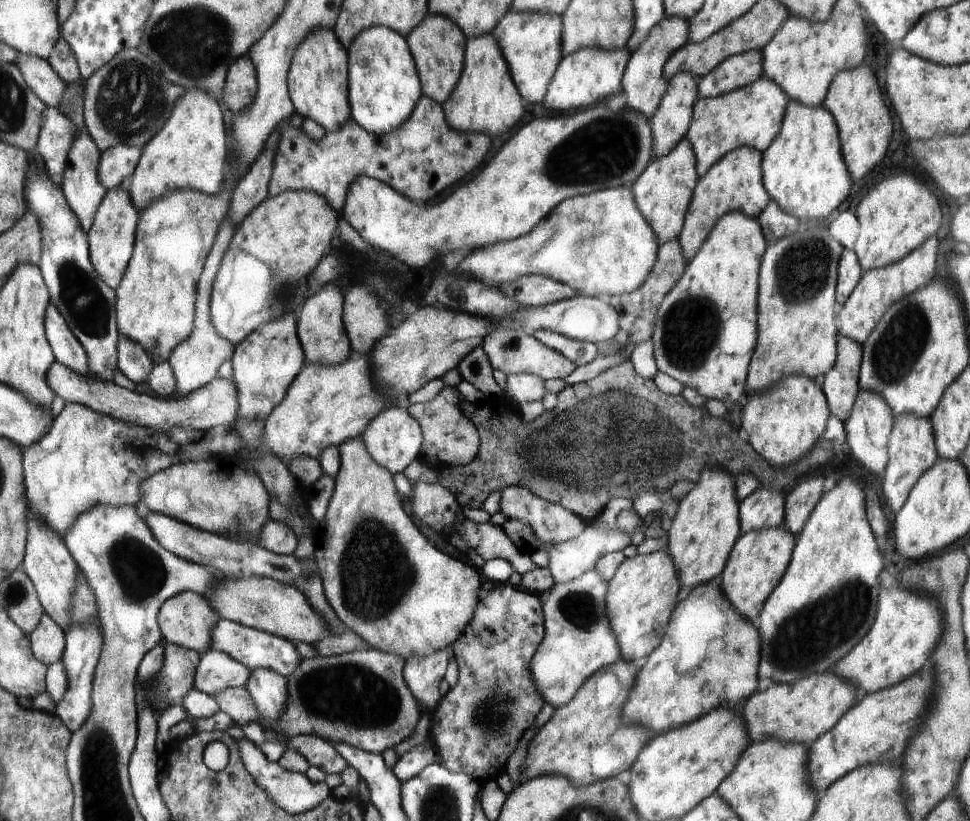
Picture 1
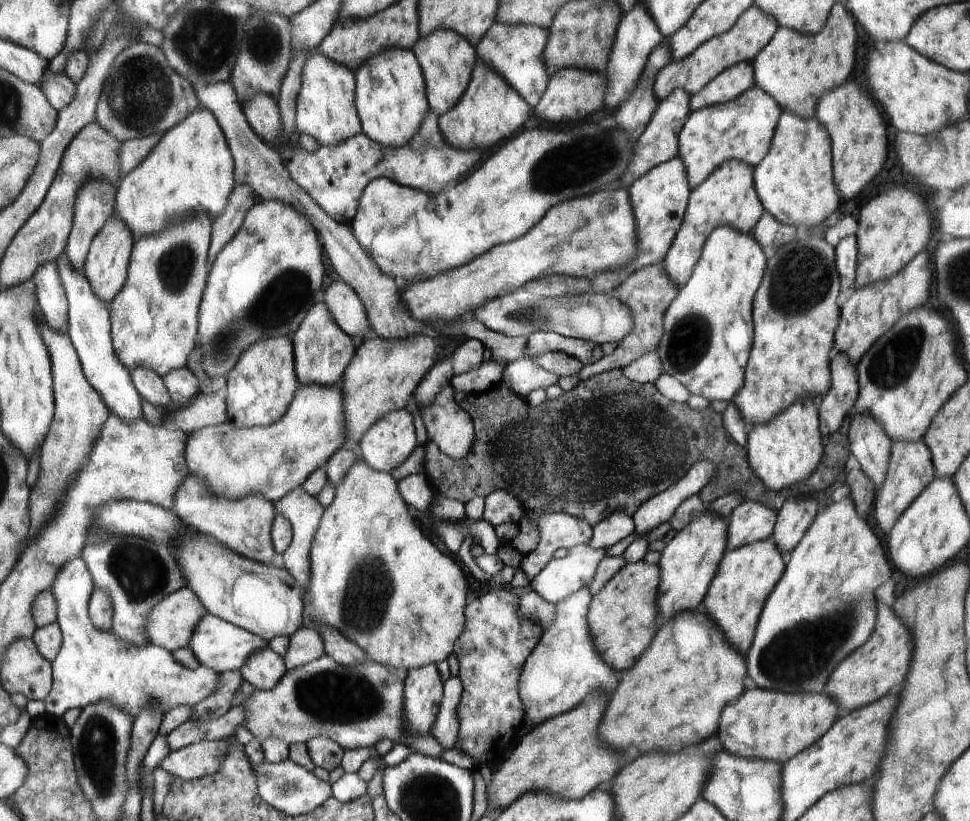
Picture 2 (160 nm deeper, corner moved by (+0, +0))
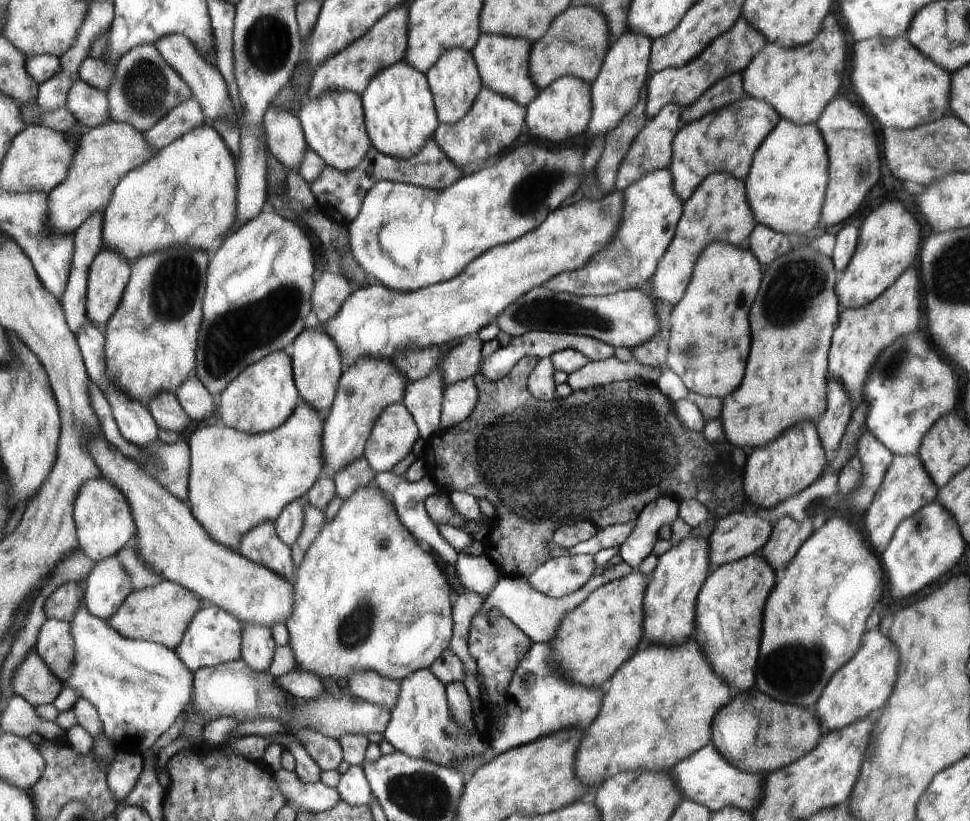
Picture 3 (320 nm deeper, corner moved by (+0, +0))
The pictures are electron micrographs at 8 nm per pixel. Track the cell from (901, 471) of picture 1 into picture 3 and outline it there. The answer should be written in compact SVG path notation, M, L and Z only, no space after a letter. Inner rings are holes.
M894 455L882 484L875 492L864 516L864 528L866 528L868 542L870 542L872 550L880 556L892 540L892 535L898 525L904 519L918 512L924 505L934 502L938 491L939 489L923 467L919 455Z

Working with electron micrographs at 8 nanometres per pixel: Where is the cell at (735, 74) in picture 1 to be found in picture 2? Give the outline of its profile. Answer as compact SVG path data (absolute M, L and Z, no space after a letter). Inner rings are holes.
M751 61L736 63L728 67L722 74L712 79L702 91L691 98L692 112L704 107L715 107L717 104L730 103L738 99L755 84L755 70Z

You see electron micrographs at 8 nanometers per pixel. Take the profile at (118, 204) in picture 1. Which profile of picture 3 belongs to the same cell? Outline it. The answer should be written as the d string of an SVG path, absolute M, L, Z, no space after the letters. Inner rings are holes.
M104 247L91 264L87 280L87 318L102 332L122 300L130 275L131 262L116 250Z

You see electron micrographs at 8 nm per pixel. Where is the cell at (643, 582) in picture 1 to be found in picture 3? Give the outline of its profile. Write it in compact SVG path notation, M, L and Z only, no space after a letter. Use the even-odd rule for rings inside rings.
M638 570L610 581L560 619L551 640L551 654L559 670L577 685L605 689L620 667L643 644L644 596L649 580Z

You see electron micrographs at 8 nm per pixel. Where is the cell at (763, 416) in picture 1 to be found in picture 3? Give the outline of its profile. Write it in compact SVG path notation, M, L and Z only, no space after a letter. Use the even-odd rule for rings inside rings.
M802 421L784 431L771 443L748 450L743 487L752 505L758 506L758 509L772 509L786 498L798 496L802 490L821 478L827 464L828 458L820 442L816 425L810 421Z

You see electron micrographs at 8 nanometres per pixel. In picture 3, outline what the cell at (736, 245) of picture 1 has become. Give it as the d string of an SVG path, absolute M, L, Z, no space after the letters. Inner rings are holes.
M722 241L706 245L700 252L683 299L670 310L667 368L675 372L688 391L724 400L738 390L744 378L744 366L750 352L748 312L763 280L758 258L747 245L736 247Z

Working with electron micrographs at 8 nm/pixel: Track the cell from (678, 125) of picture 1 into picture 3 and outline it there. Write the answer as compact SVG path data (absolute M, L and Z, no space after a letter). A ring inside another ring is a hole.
M674 103L667 104L655 117L648 118L646 126L639 132L638 138L631 144L623 164L619 168L618 178L615 179L615 190L626 191L631 184L638 182L652 171L670 168L672 159L672 144L678 128L681 127L680 107Z

